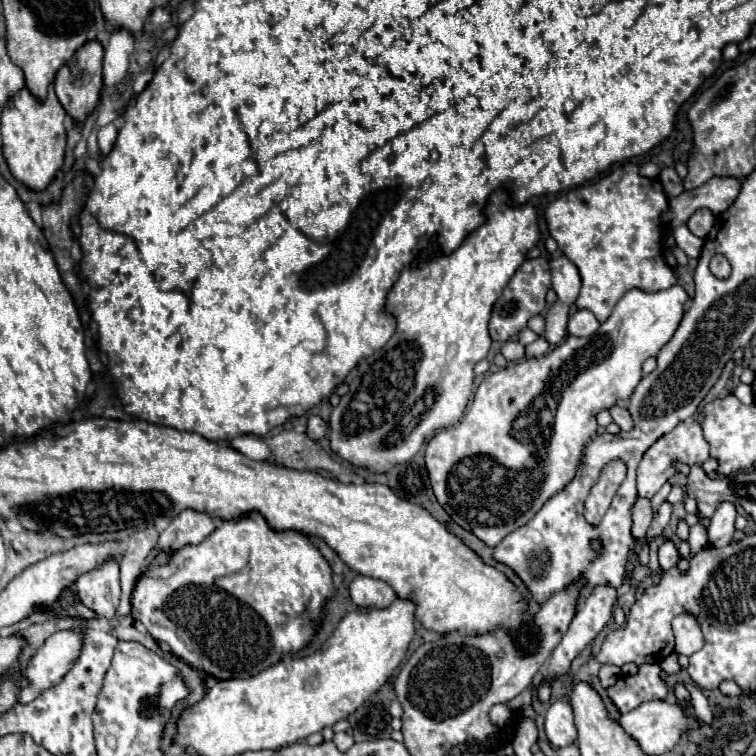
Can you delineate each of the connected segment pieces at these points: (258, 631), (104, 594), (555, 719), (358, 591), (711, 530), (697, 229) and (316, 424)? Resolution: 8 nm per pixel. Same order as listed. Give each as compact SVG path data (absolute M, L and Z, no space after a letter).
M250 512L238 520L228 520L222 522L220 528L216 528L206 540L202 540L200 544L188 544L182 550L178 550L172 556L156 556L150 566L148 572L144 572L140 576L140 580L134 586L132 592L132 616L138 618L146 630L160 642L166 642L170 646L170 650L182 658L184 662L188 662L192 668L196 668L198 672L206 674L206 676L214 676L218 680L230 680L230 678L250 678L256 676L258 672L274 666L276 662L280 662L286 654L292 652L300 652L302 648L306 648L312 640L312 636L316 634L316 626L320 624L320 620L324 618L324 606L326 602L334 596L334 584L332 584L332 570L328 566L328 562L322 558L320 550L312 544L310 538L306 538L304 534L298 534L294 530L284 530L284 532L274 532L262 514L258 512Z
M108 560L100 568L80 576L74 584L78 600L100 616L114 616L120 602L120 568L116 560Z
M568 700L554 702L546 712L546 736L552 746L564 748L570 746L576 740L576 726L574 726L574 714Z
M358 574L350 584L350 596L360 608L386 608L394 602L396 592L382 580Z
M722 502L716 510L716 514L710 520L708 526L708 542L714 548L724 548L726 544L732 542L734 534L734 518L736 518L736 508L732 502Z
M700 208L698 212L694 212L690 216L690 220L686 222L686 226L690 228L692 234L696 234L698 238L706 238L710 228L714 226L714 214L708 208Z
M308 416L308 430L306 430L308 438L318 440L318 438L322 438L326 434L326 430L328 430L328 426L320 416Z

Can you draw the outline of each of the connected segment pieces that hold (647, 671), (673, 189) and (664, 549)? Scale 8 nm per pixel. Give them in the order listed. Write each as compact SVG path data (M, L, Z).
M642 664L634 676L620 676L614 686L608 688L608 698L624 714L632 708L650 702L664 700L668 686L660 676L662 668L658 664Z
M664 168L664 170L660 172L660 184L662 184L662 188L664 188L664 192L666 192L668 198L680 196L680 194L684 192L682 180L680 180L680 176L676 174L674 168Z
M668 540L668 542L664 542L664 544L660 546L660 550L658 550L658 560L660 560L662 570L668 570L668 568L672 568L672 566L678 564L680 554L678 554L676 546L672 544L672 540Z

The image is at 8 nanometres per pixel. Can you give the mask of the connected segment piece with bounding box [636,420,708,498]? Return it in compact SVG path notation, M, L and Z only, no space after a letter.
M688 420L688 422L682 422L678 424L670 434L658 438L646 452L644 452L644 458L638 466L638 496L642 498L652 498L660 488L662 484L676 474L676 468L674 464L676 462L686 462L686 464L698 464L702 466L702 462L708 460L708 442L704 440L702 436L702 426L694 420Z

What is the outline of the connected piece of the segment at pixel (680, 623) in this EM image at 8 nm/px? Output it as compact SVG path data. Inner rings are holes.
M690 614L676 616L672 620L672 630L676 636L678 654L692 656L694 652L698 652L704 646L704 636L702 636L702 630L700 630L698 622L694 620L694 616L690 616Z

